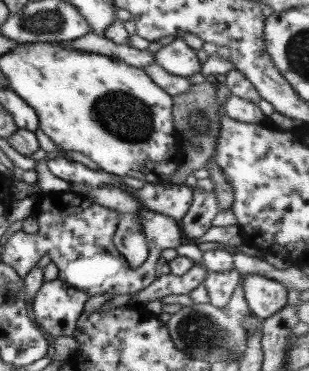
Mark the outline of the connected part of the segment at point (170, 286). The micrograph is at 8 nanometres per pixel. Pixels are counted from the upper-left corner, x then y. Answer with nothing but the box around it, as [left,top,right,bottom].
[127,263,208,307]

